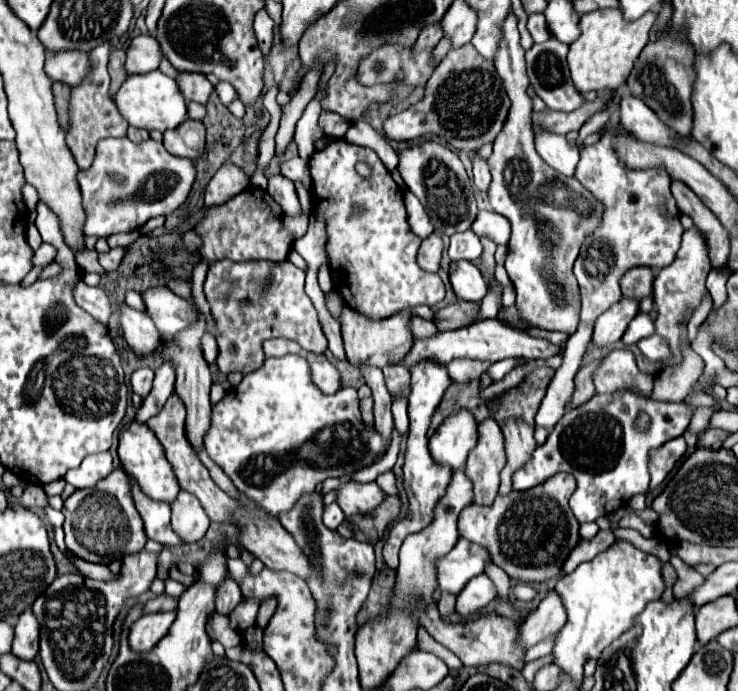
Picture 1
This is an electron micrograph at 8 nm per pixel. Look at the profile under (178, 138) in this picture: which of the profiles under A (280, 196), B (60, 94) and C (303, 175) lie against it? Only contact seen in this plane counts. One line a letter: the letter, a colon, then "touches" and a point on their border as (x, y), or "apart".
A: apart
B: apart
C: apart

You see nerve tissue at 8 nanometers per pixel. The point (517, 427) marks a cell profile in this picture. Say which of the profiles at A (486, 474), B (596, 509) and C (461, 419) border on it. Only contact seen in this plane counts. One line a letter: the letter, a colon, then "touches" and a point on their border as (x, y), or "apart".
A: touches (505, 458)
B: touches (521, 465)
C: apart

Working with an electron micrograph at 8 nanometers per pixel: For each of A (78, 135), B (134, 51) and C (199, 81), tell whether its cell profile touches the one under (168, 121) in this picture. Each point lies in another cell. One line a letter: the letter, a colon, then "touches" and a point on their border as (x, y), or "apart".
A: touches (120, 113)
B: touches (143, 73)
C: touches (180, 90)

